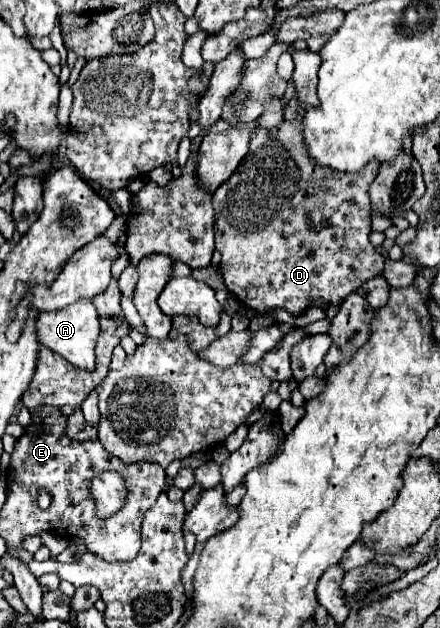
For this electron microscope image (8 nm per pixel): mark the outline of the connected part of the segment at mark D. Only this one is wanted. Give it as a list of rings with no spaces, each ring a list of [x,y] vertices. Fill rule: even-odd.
[[[301,108],[297,110],[295,120],[283,122],[277,128],[271,128],[271,130],[259,128],[259,130],[255,130],[253,136],[251,136],[251,148],[249,148],[247,156],[241,160],[241,164],[235,170],[235,174],[227,182],[223,182],[215,190],[215,194],[213,194],[213,208],[215,208],[215,248],[221,252],[219,272],[223,274],[227,290],[237,296],[239,304],[243,308],[251,308],[251,310],[257,310],[257,312],[265,312],[269,308],[287,308],[291,314],[297,316],[301,310],[307,308],[307,302],[311,298],[325,298],[331,304],[337,304],[343,298],[347,298],[353,290],[357,290],[361,284],[365,284],[373,276],[381,274],[383,272],[383,264],[385,264],[385,258],[369,242],[369,234],[371,234],[371,208],[369,208],[367,188],[373,182],[373,178],[377,176],[377,170],[379,170],[377,162],[371,162],[369,166],[365,166],[357,174],[341,174],[341,172],[333,172],[329,168],[315,166],[313,160],[309,160],[305,144],[303,144],[299,112],[301,112]]]

